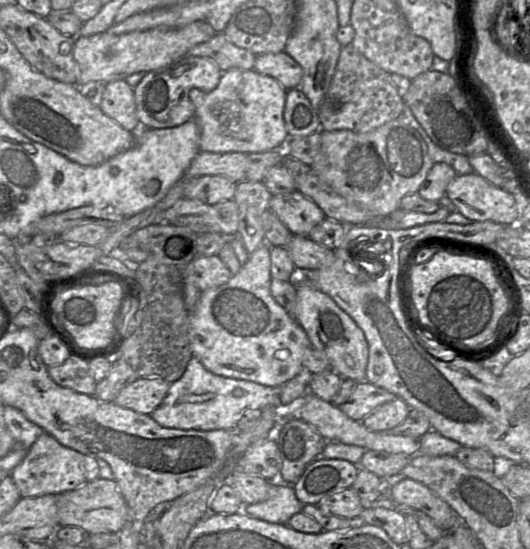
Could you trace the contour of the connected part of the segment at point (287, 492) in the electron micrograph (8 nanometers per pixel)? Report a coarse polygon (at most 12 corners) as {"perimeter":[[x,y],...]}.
{"perimeter":[[270,481],[270,498],[244,506],[255,519],[287,524],[303,504],[292,485]]}

